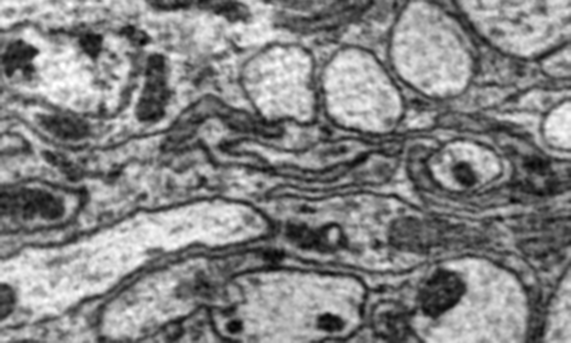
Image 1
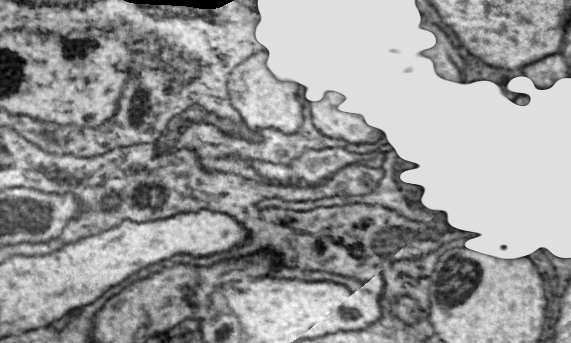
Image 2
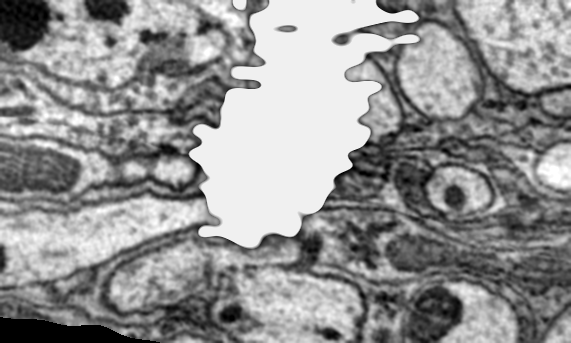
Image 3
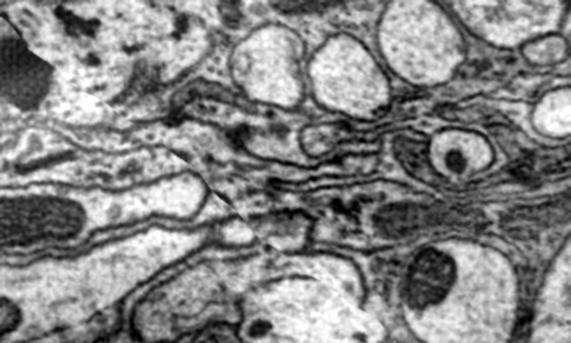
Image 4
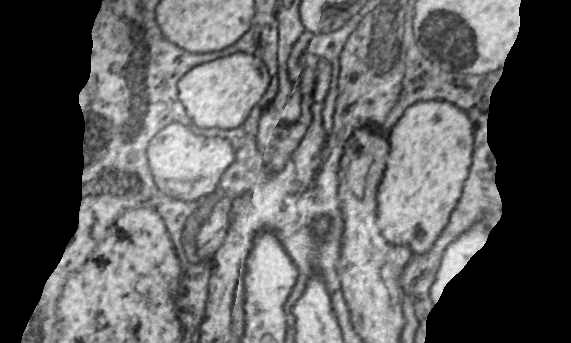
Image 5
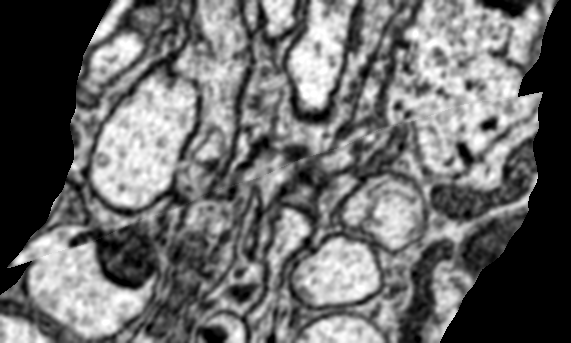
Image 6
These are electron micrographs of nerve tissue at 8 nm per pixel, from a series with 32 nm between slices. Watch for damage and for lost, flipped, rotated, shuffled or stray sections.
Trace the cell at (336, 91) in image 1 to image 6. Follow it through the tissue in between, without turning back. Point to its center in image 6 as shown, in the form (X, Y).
(342, 270)

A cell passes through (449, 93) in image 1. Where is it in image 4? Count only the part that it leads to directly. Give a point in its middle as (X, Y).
(419, 41)

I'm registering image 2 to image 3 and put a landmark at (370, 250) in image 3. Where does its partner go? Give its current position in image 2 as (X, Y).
(355, 246)

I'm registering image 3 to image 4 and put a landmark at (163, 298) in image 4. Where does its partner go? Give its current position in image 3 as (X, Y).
(145, 267)

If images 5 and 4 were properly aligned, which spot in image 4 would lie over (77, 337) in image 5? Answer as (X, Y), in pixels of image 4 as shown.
(71, 7)

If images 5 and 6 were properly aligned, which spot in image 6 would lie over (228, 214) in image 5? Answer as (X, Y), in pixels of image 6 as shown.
(354, 150)

